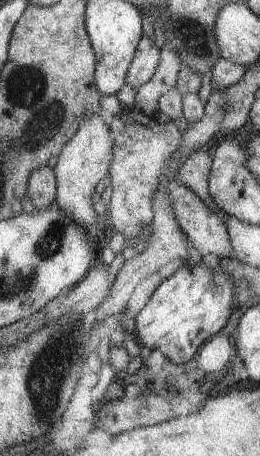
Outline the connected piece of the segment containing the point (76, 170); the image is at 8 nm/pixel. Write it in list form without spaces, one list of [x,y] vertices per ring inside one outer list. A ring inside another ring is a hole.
[[[85,112],[77,133],[57,155],[53,167],[57,182],[56,205],[64,214],[69,215],[72,222],[84,229],[88,229],[94,223],[94,211],[92,211],[94,185],[106,175],[112,157],[113,140],[110,127],[99,119],[98,112]]]

